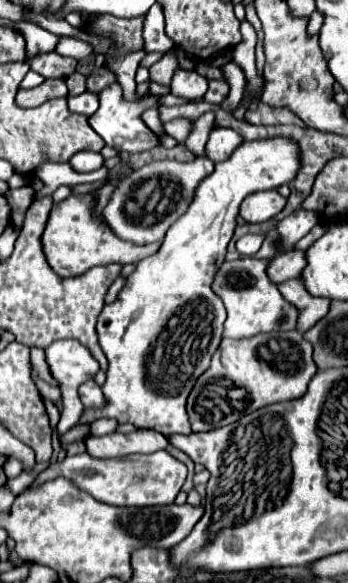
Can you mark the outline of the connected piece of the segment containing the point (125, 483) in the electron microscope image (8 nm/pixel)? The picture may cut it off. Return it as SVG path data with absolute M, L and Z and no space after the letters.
M158 450L152 454L128 454L120 458L96 458L88 452L68 456L64 462L55 462L42 471L32 488L38 487L46 481L53 480L53 474L60 474L76 484L80 490L88 492L92 498L112 506L158 506L158 504L172 504L176 494L180 492L186 480L186 466L172 458L166 450Z

